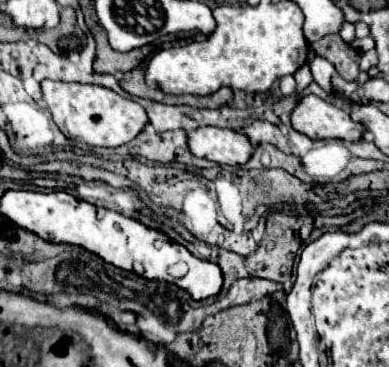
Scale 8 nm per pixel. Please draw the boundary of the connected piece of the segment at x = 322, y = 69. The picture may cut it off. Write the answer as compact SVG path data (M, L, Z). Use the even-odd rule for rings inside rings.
M314 57L310 63L310 71L314 81L328 93L332 93L332 85L330 85L330 77L334 73L334 65L330 61L326 61L324 57Z

